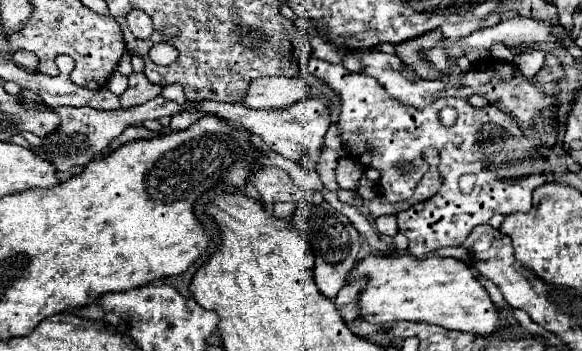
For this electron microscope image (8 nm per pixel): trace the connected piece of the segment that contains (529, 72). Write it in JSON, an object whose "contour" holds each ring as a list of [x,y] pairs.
{"contour":[[[542,51],[529,52],[529,54],[525,54],[525,56],[523,56],[523,58],[528,60],[528,62],[526,64],[526,68],[523,68],[523,70],[520,69],[520,71],[530,81],[536,77],[538,71],[542,68],[544,56],[545,53]]]}

